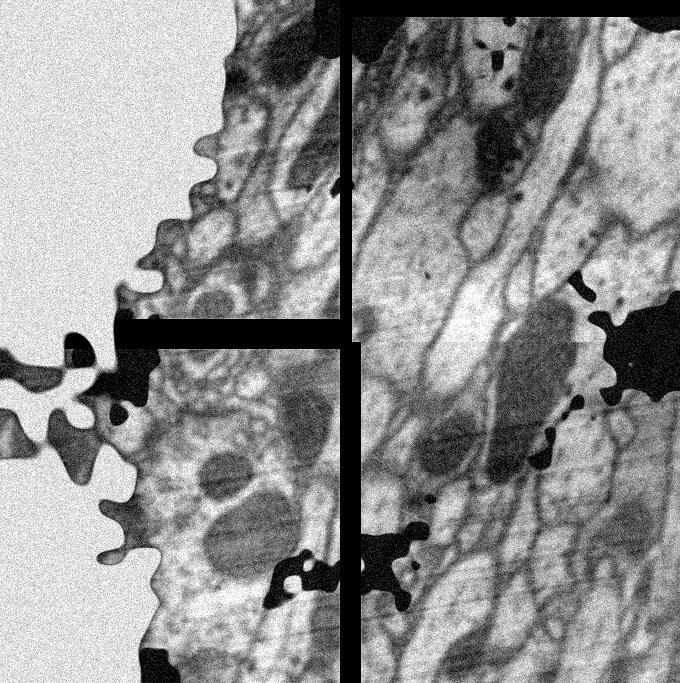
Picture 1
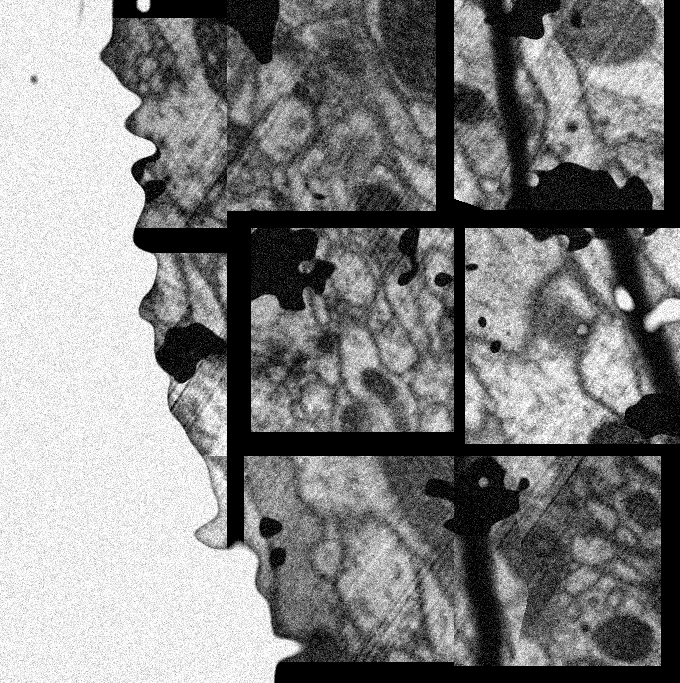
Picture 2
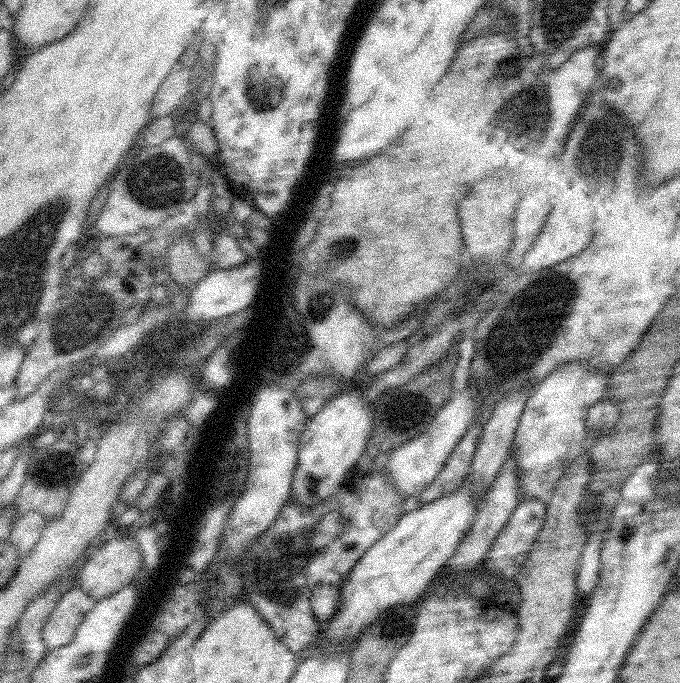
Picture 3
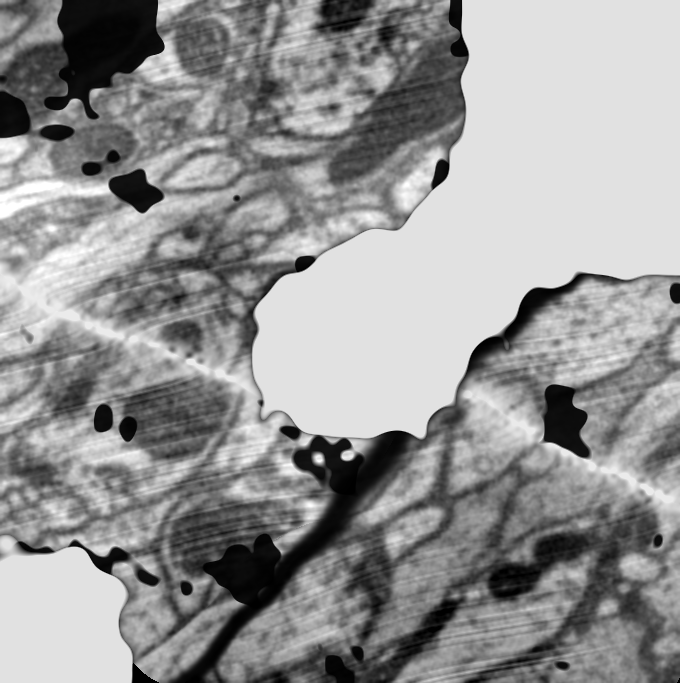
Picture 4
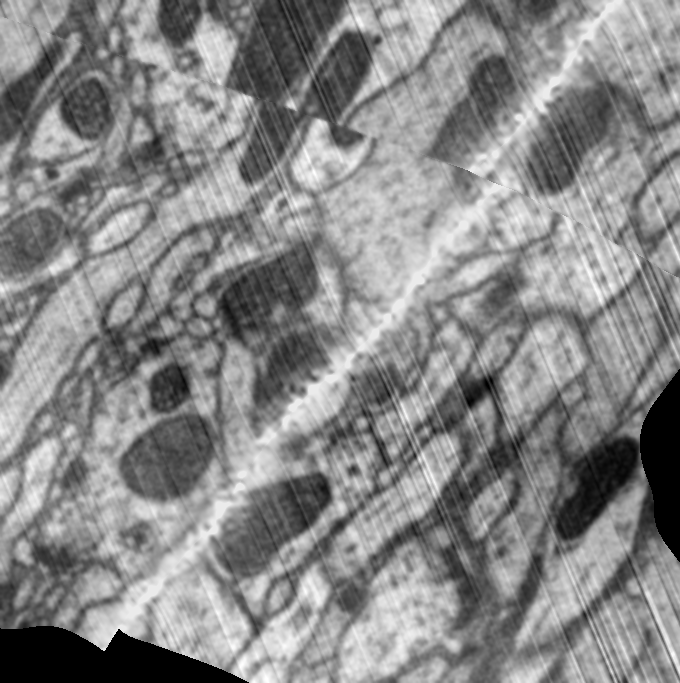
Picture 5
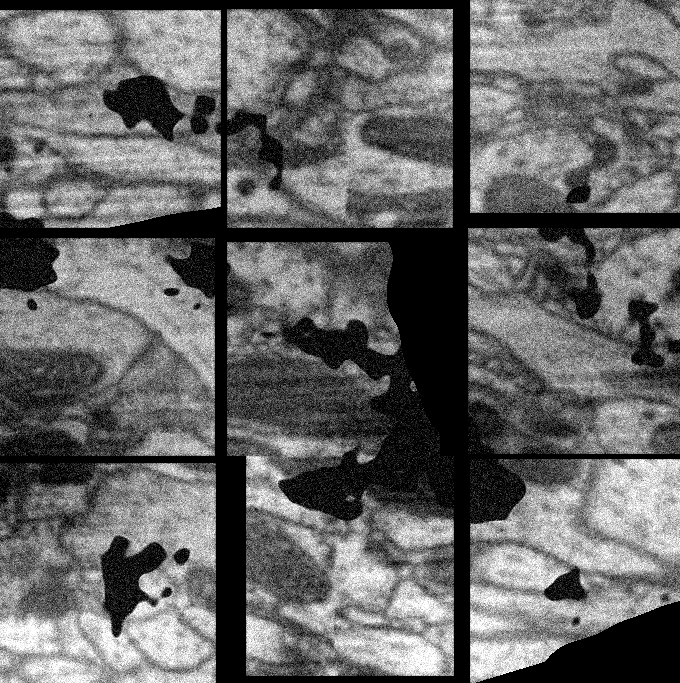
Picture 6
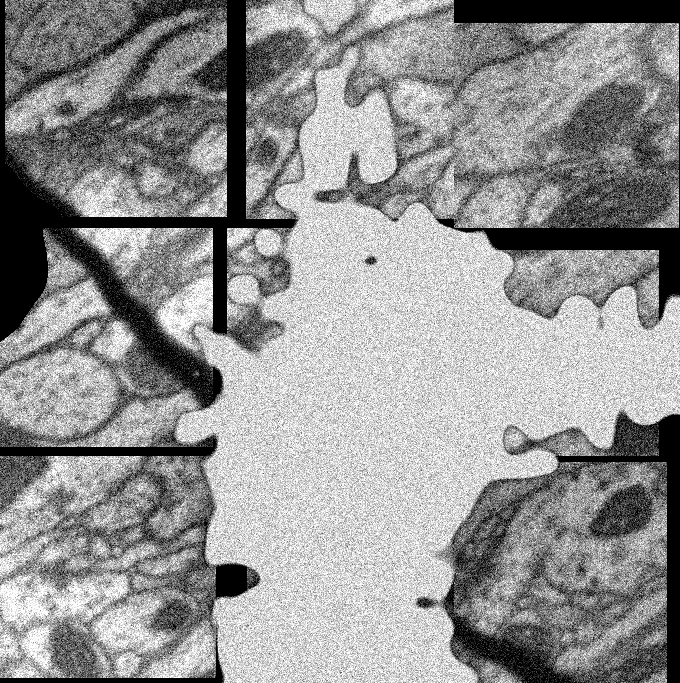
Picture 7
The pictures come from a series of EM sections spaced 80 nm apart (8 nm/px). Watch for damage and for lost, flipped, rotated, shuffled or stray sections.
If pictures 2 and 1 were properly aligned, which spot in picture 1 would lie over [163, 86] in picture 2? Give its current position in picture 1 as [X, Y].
[248, 83]

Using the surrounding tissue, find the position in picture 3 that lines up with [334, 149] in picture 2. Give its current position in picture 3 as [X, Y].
[96, 420]

